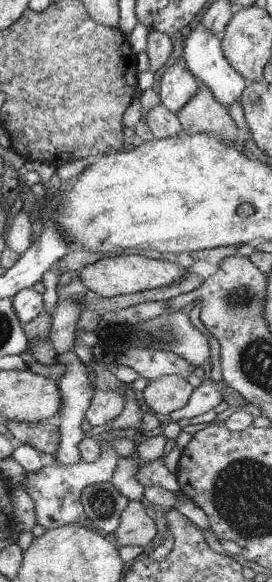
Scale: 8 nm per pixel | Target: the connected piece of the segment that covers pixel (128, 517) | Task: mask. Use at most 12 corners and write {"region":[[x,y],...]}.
{"region":[[127,502],[113,538],[143,550],[157,522],[141,502]]}

